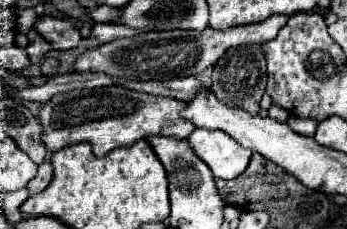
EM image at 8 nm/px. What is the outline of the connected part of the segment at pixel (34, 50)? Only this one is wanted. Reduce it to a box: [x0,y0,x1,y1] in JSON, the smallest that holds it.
[26,28,52,62]

